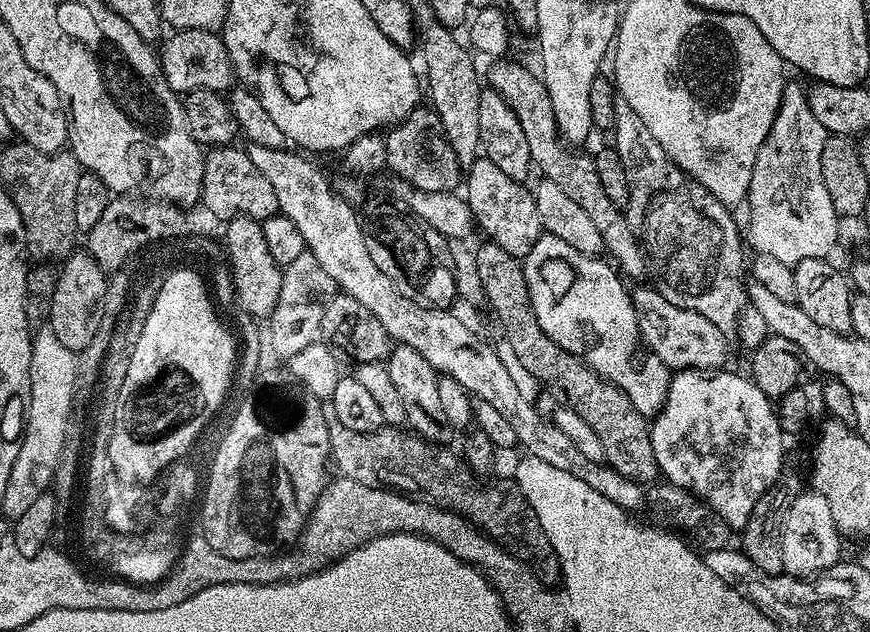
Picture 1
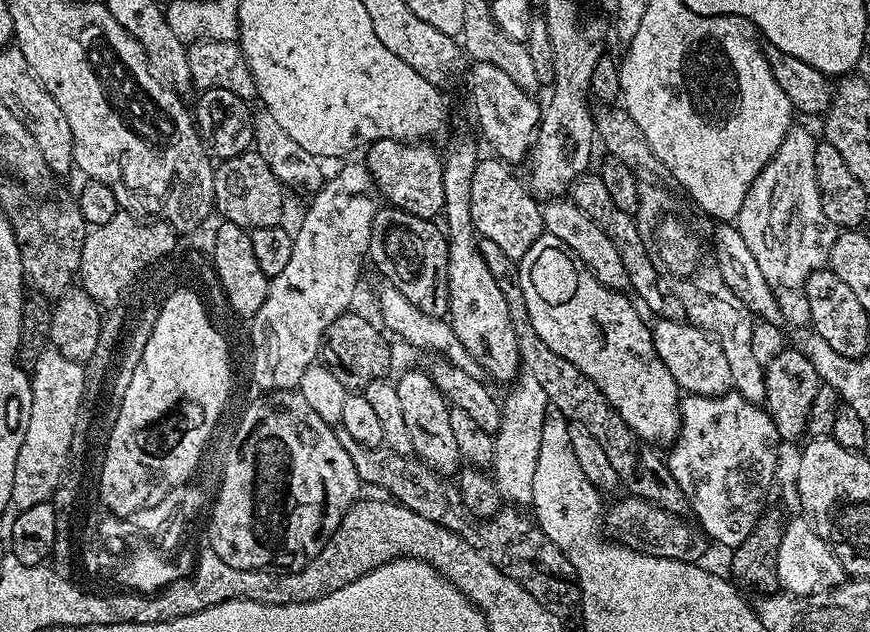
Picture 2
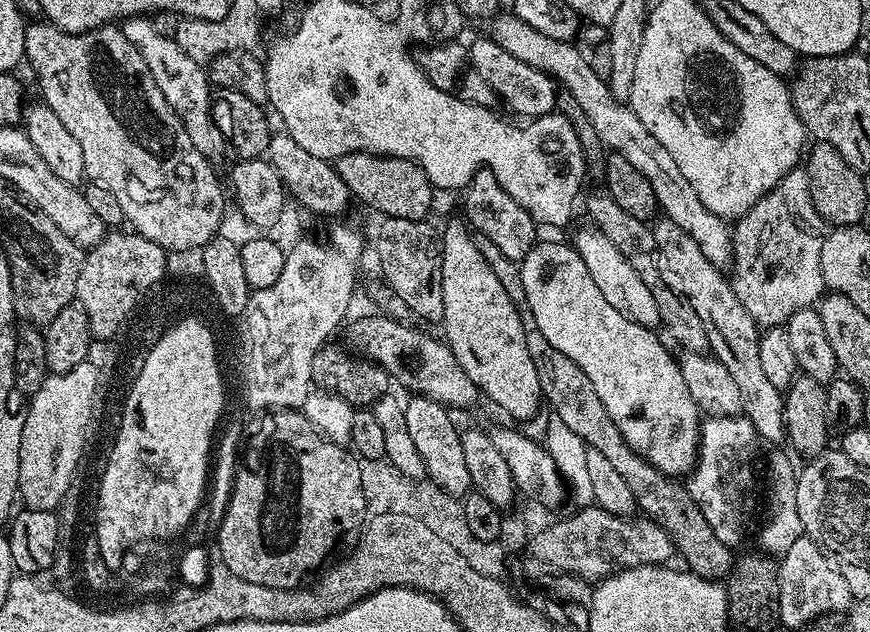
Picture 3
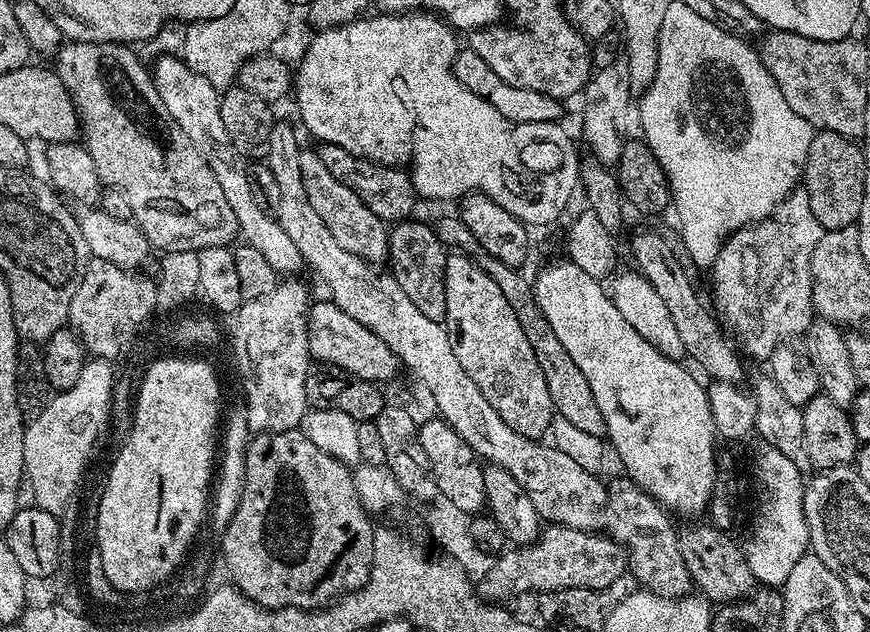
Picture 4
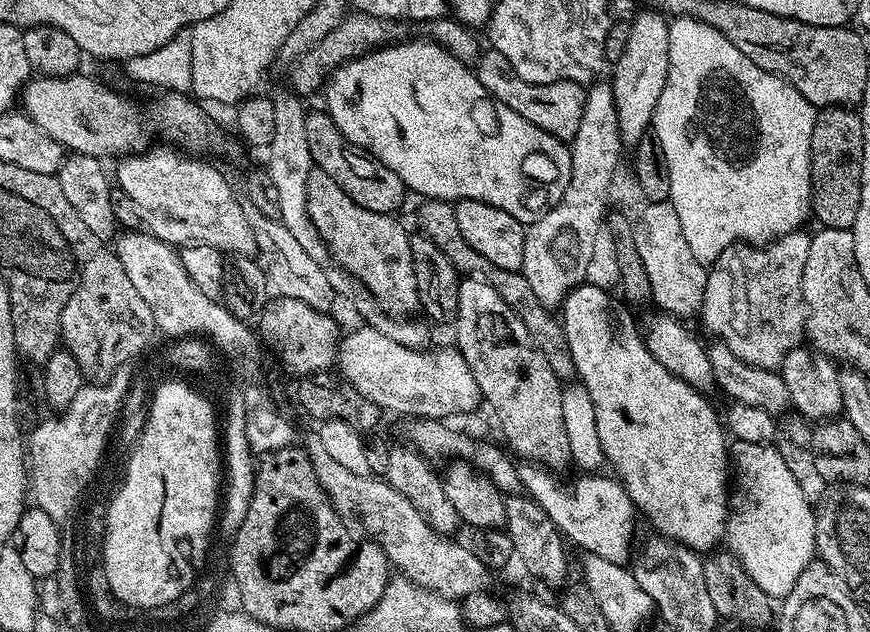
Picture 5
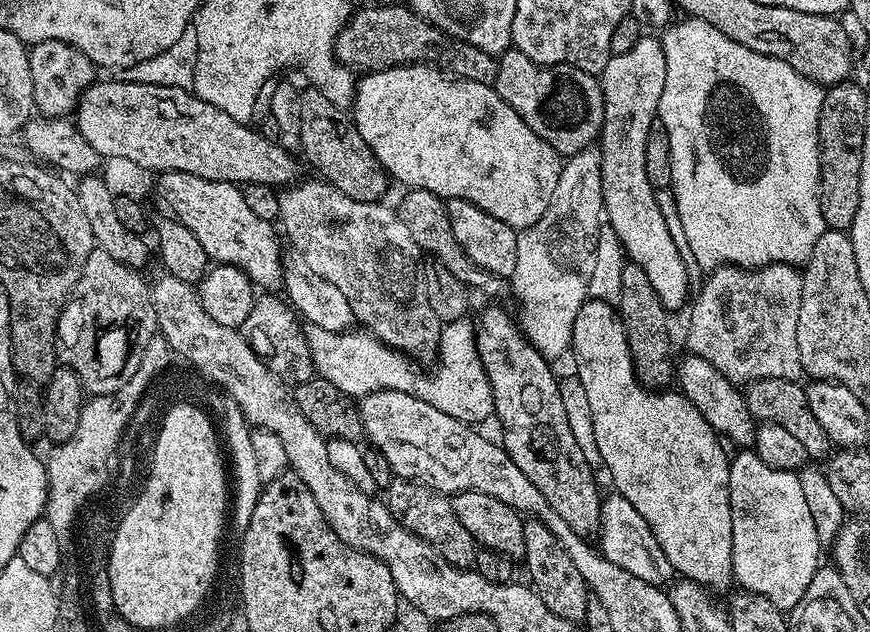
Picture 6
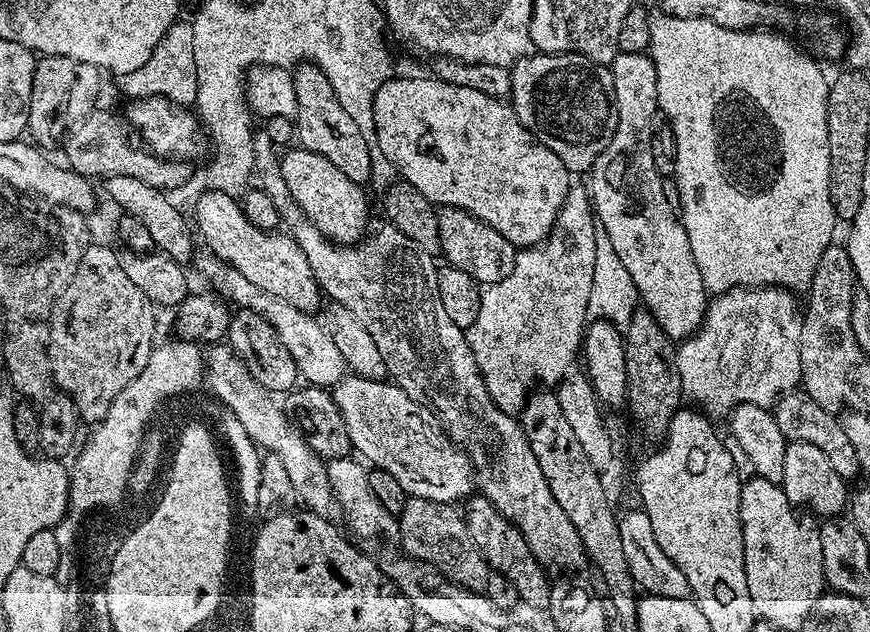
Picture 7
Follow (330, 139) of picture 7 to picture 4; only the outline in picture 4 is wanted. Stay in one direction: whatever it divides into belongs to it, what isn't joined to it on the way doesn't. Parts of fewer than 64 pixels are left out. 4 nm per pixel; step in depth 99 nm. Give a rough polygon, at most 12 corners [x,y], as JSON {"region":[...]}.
{"region":[[333,144],[318,151],[380,220],[399,222],[418,203],[403,167],[376,164]]}

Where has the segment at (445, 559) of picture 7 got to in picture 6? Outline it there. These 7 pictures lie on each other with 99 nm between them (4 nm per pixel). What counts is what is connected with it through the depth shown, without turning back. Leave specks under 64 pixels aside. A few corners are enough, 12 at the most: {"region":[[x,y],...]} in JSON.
{"region":[[393,477],[386,503],[456,568],[478,545],[445,494]]}

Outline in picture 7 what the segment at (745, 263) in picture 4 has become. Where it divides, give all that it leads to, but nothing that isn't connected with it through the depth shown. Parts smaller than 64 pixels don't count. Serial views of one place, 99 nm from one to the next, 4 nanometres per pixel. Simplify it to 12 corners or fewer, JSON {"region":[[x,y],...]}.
{"region":[[732,288],[679,341],[680,391],[709,418],[801,383],[801,305]]}

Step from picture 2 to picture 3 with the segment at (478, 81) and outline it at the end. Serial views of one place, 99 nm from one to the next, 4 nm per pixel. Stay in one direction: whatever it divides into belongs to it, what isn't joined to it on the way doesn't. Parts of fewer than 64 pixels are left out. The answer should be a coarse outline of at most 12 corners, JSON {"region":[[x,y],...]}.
{"region":[[488,36],[468,59],[522,118],[553,113],[550,74],[514,58]]}

